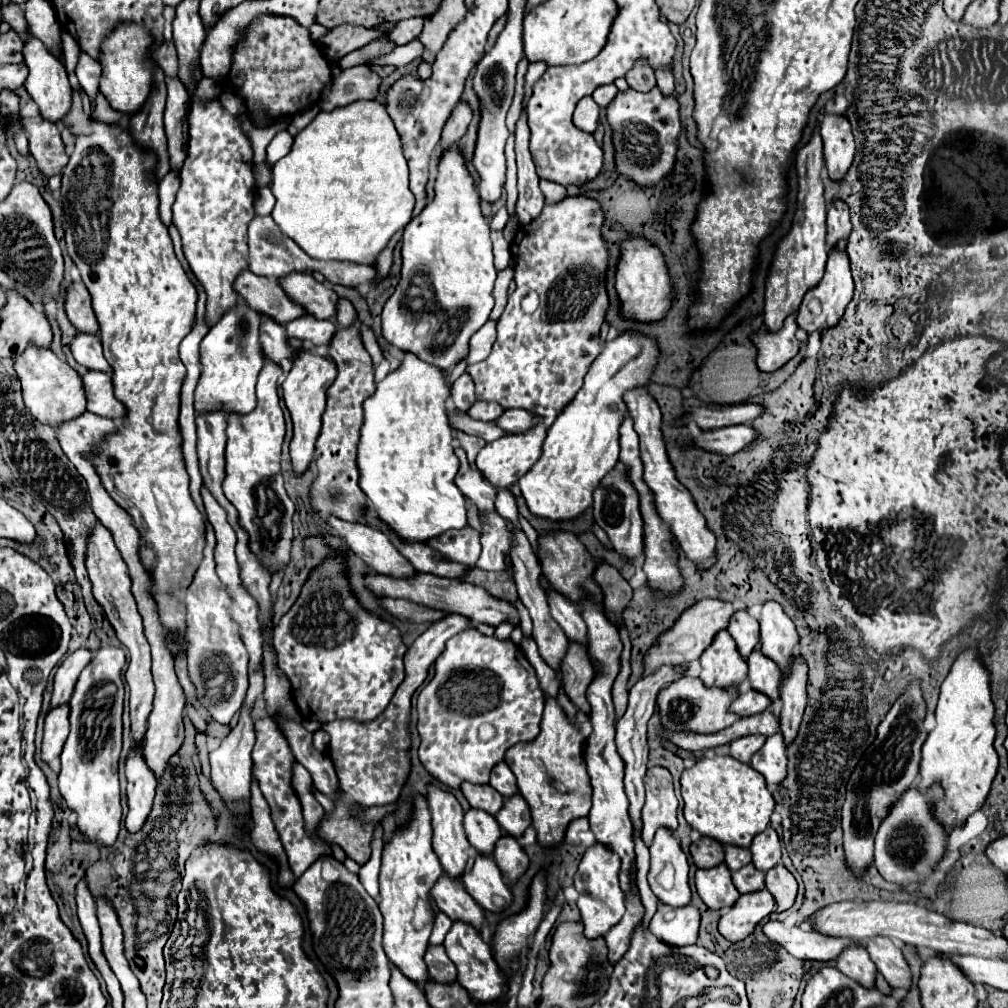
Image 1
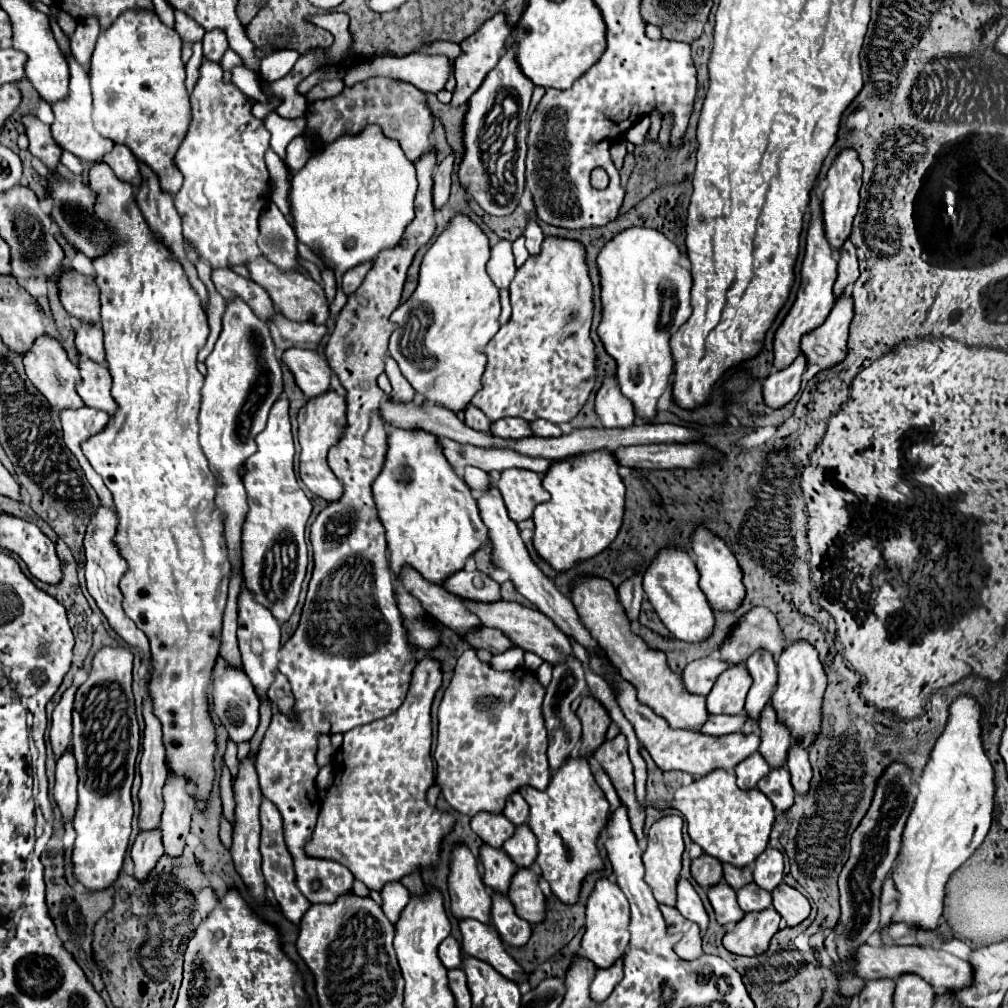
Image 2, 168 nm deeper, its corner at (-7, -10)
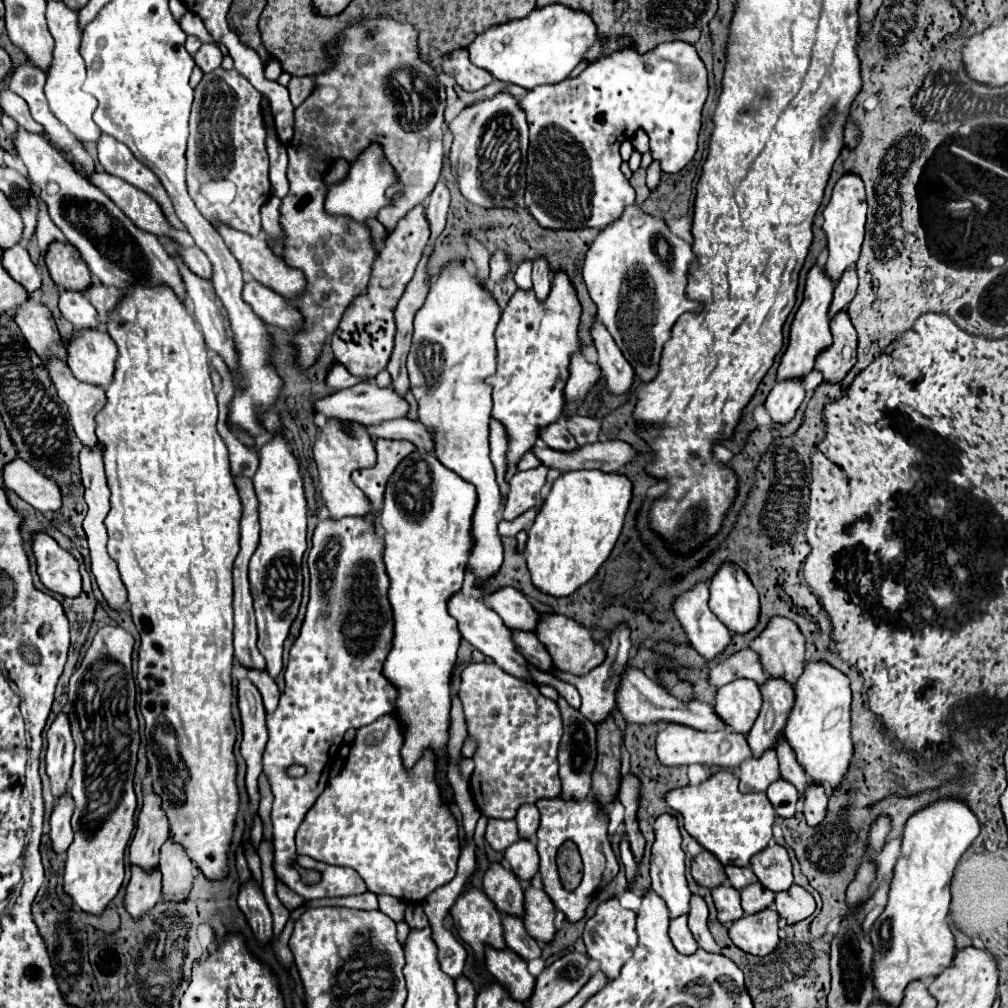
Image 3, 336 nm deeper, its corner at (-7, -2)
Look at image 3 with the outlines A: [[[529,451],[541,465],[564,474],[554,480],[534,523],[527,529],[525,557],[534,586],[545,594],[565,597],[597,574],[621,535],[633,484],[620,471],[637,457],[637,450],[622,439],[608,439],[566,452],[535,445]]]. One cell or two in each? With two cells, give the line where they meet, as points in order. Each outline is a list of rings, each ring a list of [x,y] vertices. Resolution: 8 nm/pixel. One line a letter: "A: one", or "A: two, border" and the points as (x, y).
A: two, border (564, 472), (580, 468), (596, 468), (606, 472), (619, 472)

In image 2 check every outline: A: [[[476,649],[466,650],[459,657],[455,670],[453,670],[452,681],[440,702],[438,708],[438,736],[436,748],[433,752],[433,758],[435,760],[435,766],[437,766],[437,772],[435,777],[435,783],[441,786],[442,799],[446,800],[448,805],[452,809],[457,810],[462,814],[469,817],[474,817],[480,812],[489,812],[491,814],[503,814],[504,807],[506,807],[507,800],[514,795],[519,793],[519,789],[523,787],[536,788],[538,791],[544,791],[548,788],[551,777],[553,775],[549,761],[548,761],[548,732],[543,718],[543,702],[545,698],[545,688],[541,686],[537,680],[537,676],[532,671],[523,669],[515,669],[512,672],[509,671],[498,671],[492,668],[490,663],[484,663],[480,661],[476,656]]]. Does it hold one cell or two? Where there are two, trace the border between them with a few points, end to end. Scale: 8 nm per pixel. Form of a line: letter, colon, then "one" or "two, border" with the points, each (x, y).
A: one

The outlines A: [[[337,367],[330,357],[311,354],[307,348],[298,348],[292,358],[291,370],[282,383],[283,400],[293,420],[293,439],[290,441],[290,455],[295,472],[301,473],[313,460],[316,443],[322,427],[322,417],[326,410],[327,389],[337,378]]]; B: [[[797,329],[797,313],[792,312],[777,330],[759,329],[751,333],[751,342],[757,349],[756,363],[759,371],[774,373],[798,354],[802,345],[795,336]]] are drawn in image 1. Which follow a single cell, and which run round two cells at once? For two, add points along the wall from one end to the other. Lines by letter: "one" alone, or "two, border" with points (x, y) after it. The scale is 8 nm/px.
A: one
B: one

